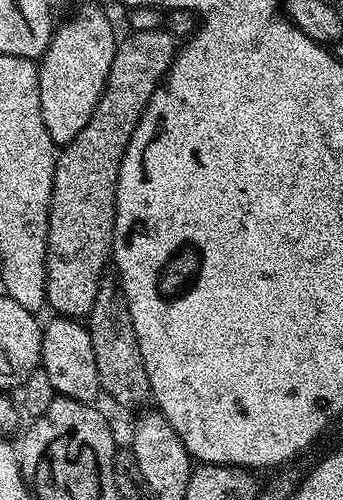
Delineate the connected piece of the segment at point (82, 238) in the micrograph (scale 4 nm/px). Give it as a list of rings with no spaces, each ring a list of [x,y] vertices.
[[[153,27],[150,31],[132,31],[129,37],[116,46],[114,63],[110,63],[110,75],[106,79],[106,87],[94,107],[94,115],[90,115],[90,123],[74,135],[74,139],[59,150],[52,184],[52,208],[48,211],[48,246],[46,247],[46,305],[53,314],[75,319],[87,318],[94,307],[94,298],[98,296],[100,281],[106,275],[112,255],[114,239],[114,219],[116,218],[116,188],[118,187],[118,171],[122,167],[122,155],[126,155],[126,147],[130,143],[130,135],[134,135],[134,127],[138,127],[138,119],[142,119],[142,111],[150,103],[150,99],[160,88],[168,68],[172,66],[172,58],[178,52],[178,41],[175,41],[166,30]]]

